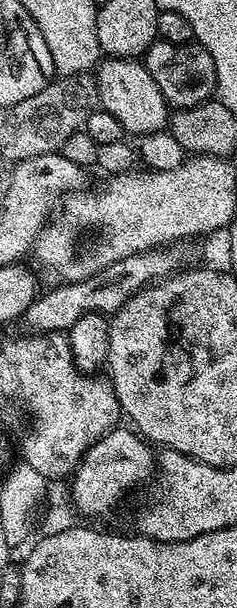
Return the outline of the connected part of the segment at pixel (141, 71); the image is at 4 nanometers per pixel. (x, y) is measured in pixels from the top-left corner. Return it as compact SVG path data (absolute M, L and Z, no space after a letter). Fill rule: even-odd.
M114 57L99 62L94 73L97 83L99 108L110 111L118 123L122 123L125 134L145 135L163 130L169 124L170 106L158 91L158 83L150 79L143 60L131 57ZM100 69L100 70L99 70Z

